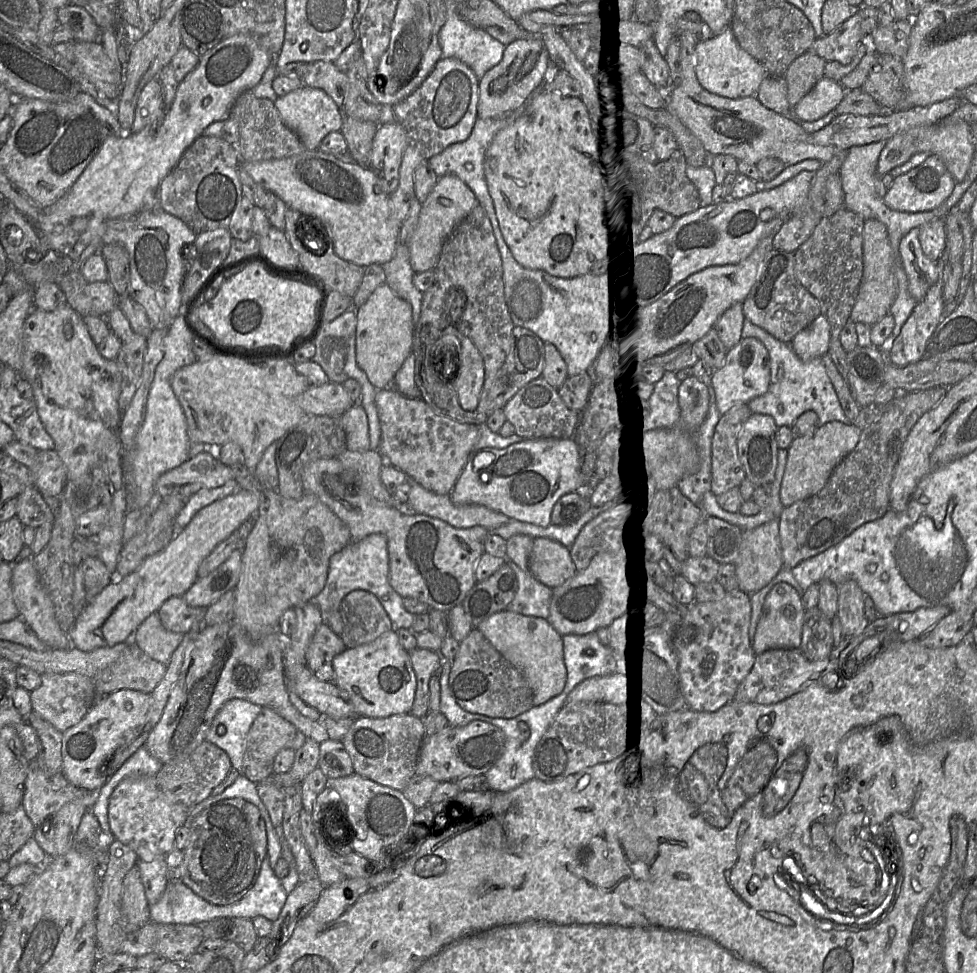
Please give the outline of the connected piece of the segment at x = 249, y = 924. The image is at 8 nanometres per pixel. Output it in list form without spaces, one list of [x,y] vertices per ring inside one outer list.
[[[217,918],[198,926],[201,926],[204,939],[223,939],[234,942],[246,954],[258,941],[253,921],[250,919]]]

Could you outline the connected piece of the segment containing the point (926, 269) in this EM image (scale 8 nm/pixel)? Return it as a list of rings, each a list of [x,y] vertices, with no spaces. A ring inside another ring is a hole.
[[[919,227],[913,228],[901,239],[899,245],[899,262],[908,278],[908,291],[916,302],[922,300],[929,288],[941,280],[937,262],[925,256],[918,236]]]

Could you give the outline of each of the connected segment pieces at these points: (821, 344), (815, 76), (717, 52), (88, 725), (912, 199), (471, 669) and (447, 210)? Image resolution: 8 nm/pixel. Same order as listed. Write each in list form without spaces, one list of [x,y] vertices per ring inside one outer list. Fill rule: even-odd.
[[[819,315],[806,329],[799,332],[790,343],[802,361],[822,358],[828,353],[830,325],[826,317]]]
[[[806,51],[796,58],[785,74],[787,98],[791,108],[822,79],[826,61],[817,54]]]
[[[730,26],[719,35],[697,43],[695,55],[695,71],[700,85],[706,91],[720,97],[738,99],[755,96],[761,82],[767,76],[762,64],[739,45]]]
[[[120,689],[99,696],[86,716],[62,732],[63,774],[74,786],[86,790],[100,789],[108,780],[106,771],[113,756],[128,734],[145,720],[151,695],[133,689]]]
[[[929,154],[920,165],[894,178],[883,200],[889,209],[899,212],[931,211],[946,201],[951,195],[955,183],[943,161],[938,156]]]
[[[473,628],[459,643],[449,673],[448,686],[459,706],[470,713],[495,718],[515,718],[534,707],[533,690],[522,673],[477,628]]]
[[[447,174],[438,182],[422,203],[417,226],[407,242],[410,264],[415,273],[433,270],[442,247],[455,227],[479,204],[473,191],[457,176]]]

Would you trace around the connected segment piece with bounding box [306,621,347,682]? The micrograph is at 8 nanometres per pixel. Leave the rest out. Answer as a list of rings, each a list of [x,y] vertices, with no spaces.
[[[323,621],[316,629],[306,652],[306,665],[320,680],[332,682],[332,660],[347,647],[341,637]]]

